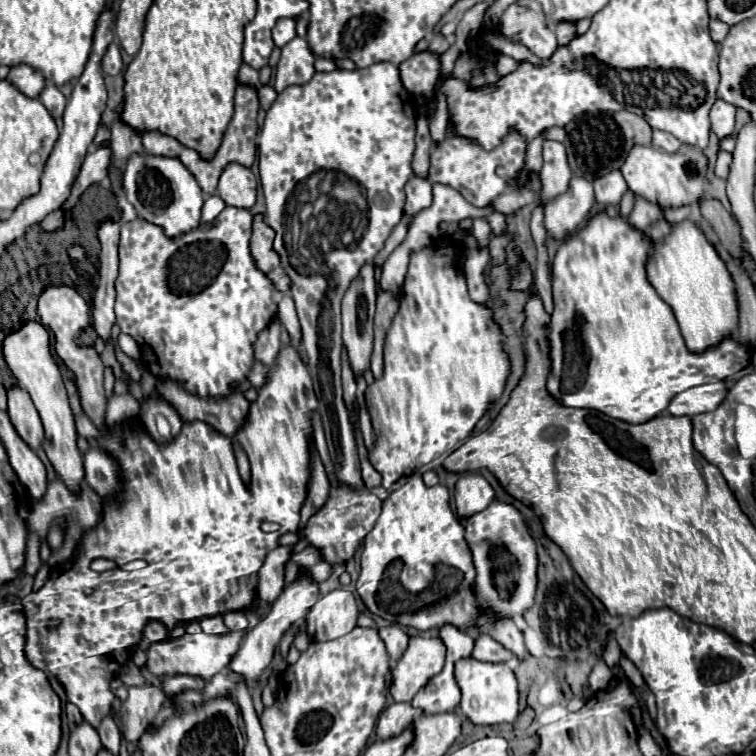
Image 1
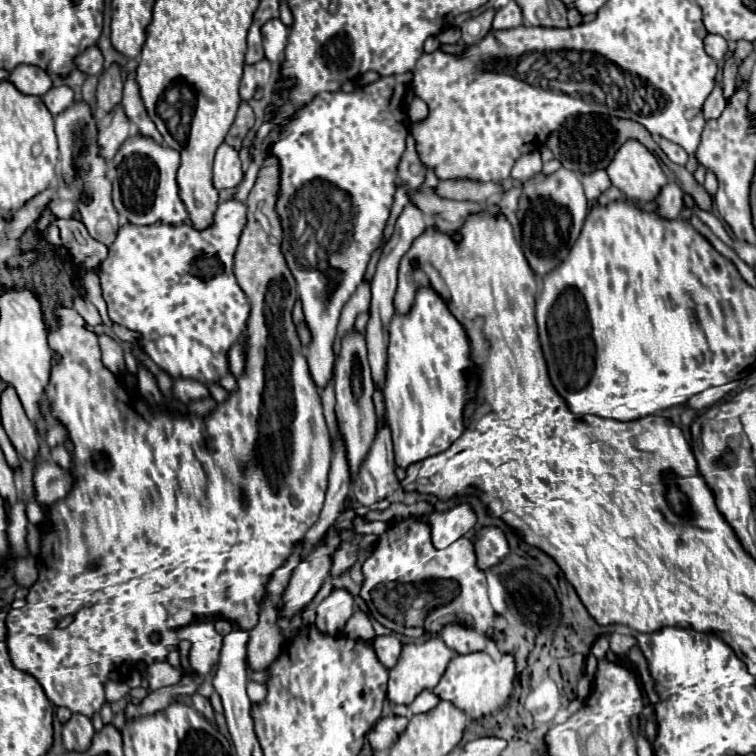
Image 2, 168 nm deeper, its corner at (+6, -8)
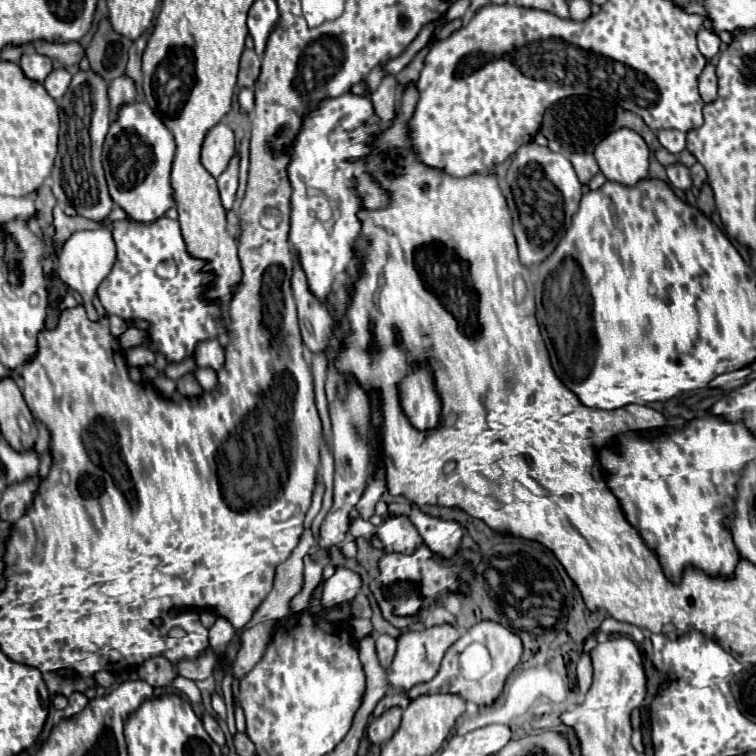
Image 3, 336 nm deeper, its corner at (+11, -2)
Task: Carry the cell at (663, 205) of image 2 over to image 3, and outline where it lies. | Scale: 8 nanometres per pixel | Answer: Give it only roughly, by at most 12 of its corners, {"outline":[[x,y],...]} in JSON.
{"outline":[[684,163],[666,167],[668,181],[676,189],[692,185],[690,169]]}

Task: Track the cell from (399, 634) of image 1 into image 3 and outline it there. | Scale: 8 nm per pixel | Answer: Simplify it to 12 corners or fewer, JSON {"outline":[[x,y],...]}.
{"outline":[[376,637],[380,665],[388,669],[396,655],[396,639]]}

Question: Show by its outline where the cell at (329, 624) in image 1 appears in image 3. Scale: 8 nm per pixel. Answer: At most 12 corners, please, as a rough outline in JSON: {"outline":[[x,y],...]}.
{"outline":[[346,567],[326,579],[322,605],[350,603],[362,577]]}

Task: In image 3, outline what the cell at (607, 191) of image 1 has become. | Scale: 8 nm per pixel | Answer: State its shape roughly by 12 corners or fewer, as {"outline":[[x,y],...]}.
{"outline":[[572,153],[582,185],[600,171],[592,153]]}

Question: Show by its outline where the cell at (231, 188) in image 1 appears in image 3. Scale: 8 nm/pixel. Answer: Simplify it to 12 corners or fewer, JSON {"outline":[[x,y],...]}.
{"outline":[[220,121],[204,137],[202,165],[212,177],[236,151],[234,133]]}

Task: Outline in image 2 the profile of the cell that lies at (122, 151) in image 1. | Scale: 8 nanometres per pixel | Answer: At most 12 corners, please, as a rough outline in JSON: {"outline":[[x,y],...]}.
{"outline":[[119,65],[99,75],[97,105],[111,113],[123,97]]}

